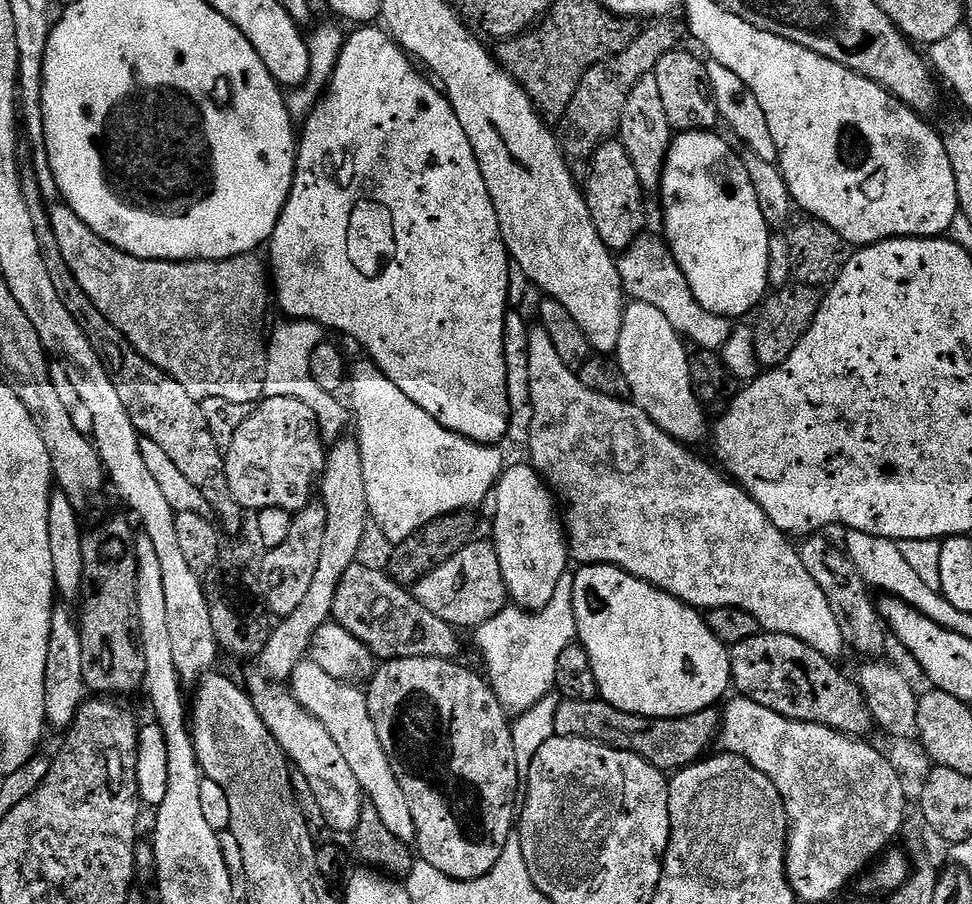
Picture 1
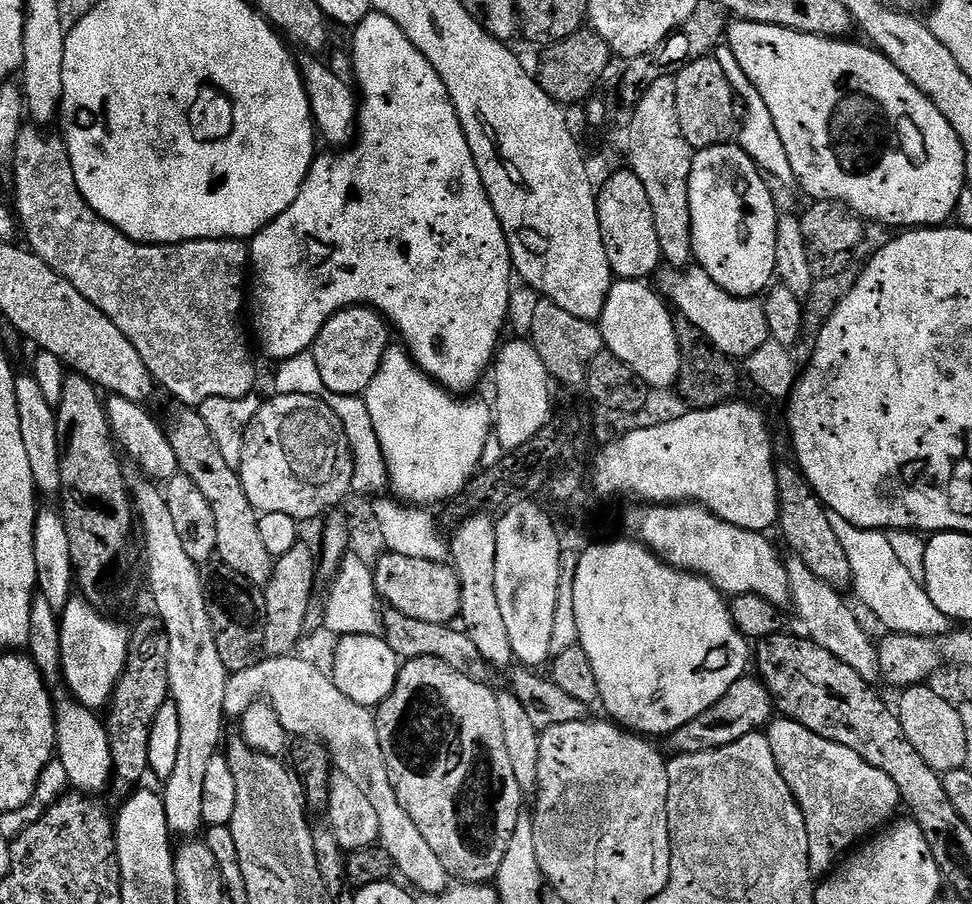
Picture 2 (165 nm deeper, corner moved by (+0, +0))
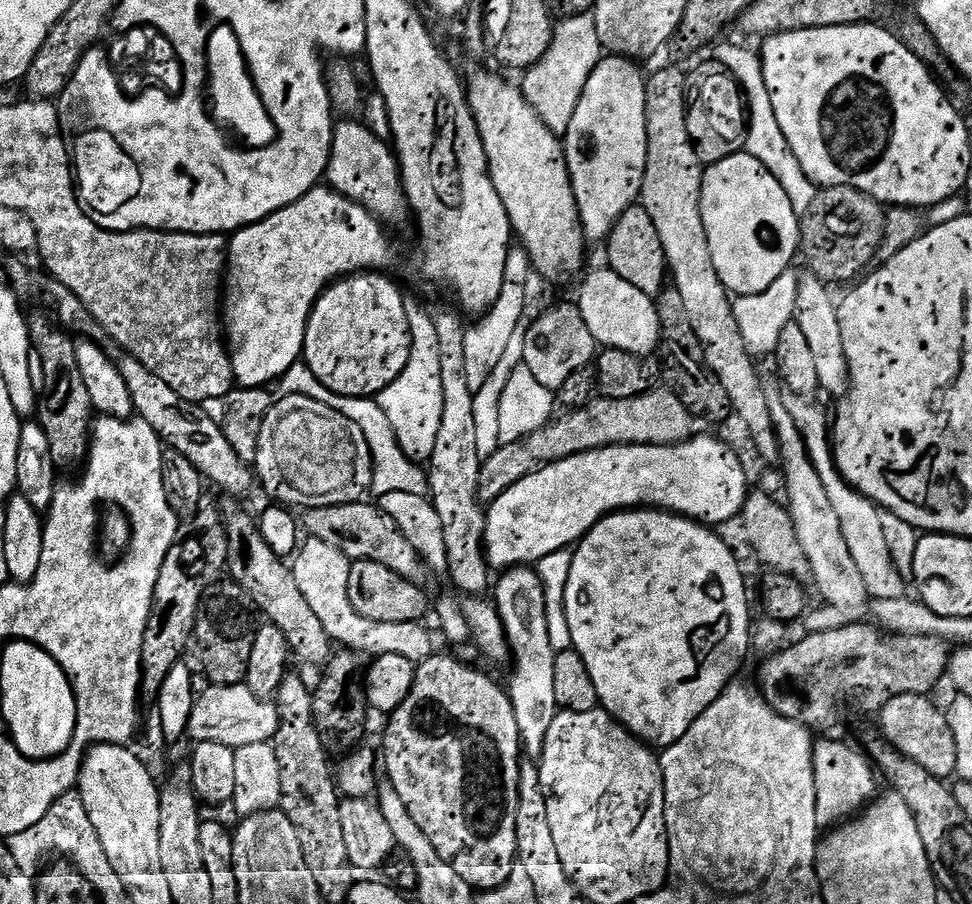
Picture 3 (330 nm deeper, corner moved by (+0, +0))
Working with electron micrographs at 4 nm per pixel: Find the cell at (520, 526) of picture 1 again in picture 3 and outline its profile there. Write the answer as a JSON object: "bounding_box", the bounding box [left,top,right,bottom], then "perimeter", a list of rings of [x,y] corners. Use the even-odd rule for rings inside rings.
{"bounding_box":[494,566,558,754],"perimeter":[[[532,566],[511,568],[501,576],[504,577],[494,584],[494,603],[507,630],[508,644],[512,647],[511,663],[516,663],[512,685],[507,685],[506,691],[514,706],[514,716],[518,718],[523,747],[527,751],[529,748],[534,752],[532,754],[540,754],[558,711],[554,698],[556,651],[554,646],[550,646],[550,630],[546,624],[544,584],[540,581],[539,571]]]}

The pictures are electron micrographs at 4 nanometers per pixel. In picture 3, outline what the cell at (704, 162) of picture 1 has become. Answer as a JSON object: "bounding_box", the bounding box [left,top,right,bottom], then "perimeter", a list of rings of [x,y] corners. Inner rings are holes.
{"bounding_box":[702,150,801,297],"perimeter":[[[746,150],[735,152],[722,162],[707,165],[702,178],[702,222],[706,226],[706,238],[710,242],[710,258],[718,278],[722,278],[724,287],[733,297],[762,294],[782,278],[787,268],[793,267],[792,259],[798,256],[800,246],[801,217],[796,215],[786,190],[778,186],[778,178],[758,162]]]}

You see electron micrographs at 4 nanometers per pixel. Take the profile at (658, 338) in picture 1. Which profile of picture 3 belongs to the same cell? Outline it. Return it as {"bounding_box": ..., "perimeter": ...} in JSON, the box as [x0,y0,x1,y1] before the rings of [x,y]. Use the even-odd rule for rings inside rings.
{"bounding_box":[578,266,661,356],"perimeter":[[[608,266],[594,269],[585,278],[584,285],[580,288],[578,306],[597,345],[626,350],[639,356],[653,355],[661,347],[660,319],[655,299],[620,278]]]}

